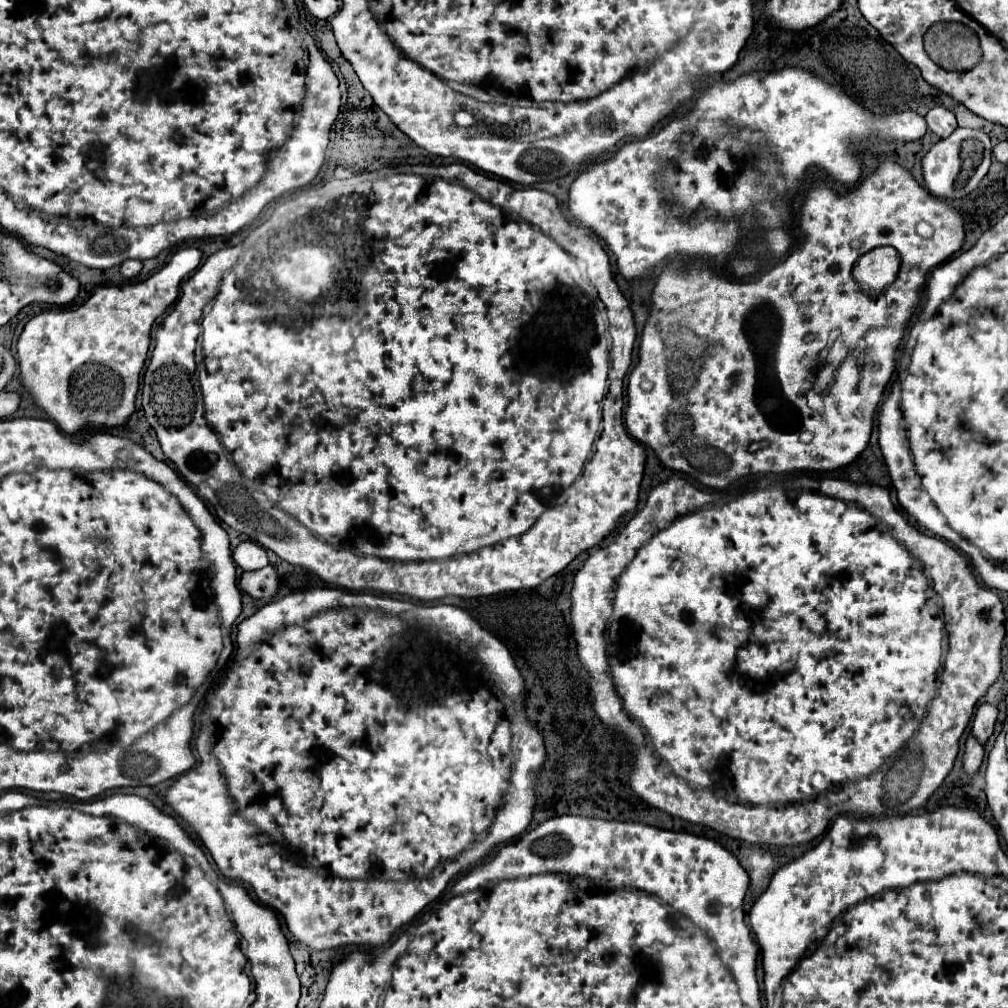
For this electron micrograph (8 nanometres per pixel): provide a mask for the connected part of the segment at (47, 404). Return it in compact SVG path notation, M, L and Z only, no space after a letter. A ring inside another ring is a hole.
M183 248L173 254L171 262L140 282L98 286L91 298L71 309L52 309L33 316L19 340L17 362L21 386L29 392L33 402L67 434L81 434L85 428L123 426L135 410L135 396L139 392L139 376L147 358L151 342L151 326L179 296L181 280L201 264L203 252L197 248Z

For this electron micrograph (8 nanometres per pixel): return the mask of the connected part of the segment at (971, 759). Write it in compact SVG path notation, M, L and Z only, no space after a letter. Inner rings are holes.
M969 736L967 746L965 746L965 756L963 756L963 770L965 770L965 774L975 774L979 770L981 762L983 762L983 756L985 756L983 746L973 736Z

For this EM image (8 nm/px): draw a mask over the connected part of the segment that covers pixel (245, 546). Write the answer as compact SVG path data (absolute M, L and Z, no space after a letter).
M245 540L241 542L235 550L233 550L233 560L237 562L237 566L241 566L243 570L259 570L265 568L267 562L267 552L265 548L261 548L259 544L255 544L253 540Z

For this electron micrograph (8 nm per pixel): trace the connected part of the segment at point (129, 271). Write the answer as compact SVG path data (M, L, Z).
M129 260L129 262L123 262L121 264L121 274L125 276L125 278L133 278L133 276L137 276L139 274L139 270L141 270L141 262L139 260Z

